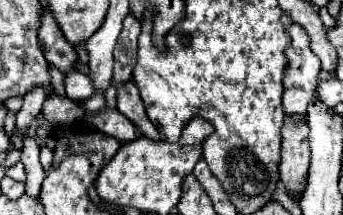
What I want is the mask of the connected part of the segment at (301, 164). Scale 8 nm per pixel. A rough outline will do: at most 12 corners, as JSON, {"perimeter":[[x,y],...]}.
{"perimeter":[[284,115],[280,179],[288,193],[308,177],[306,117]]}

